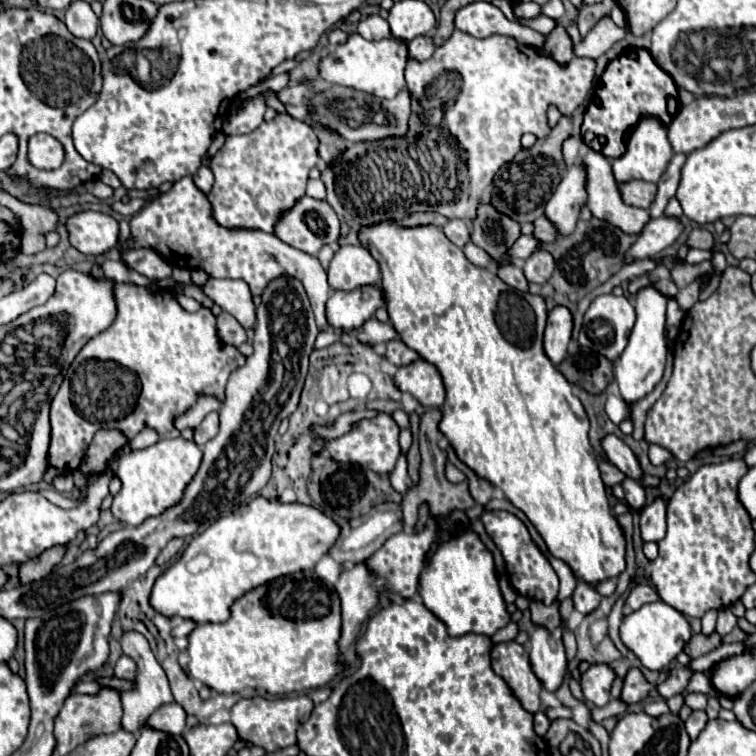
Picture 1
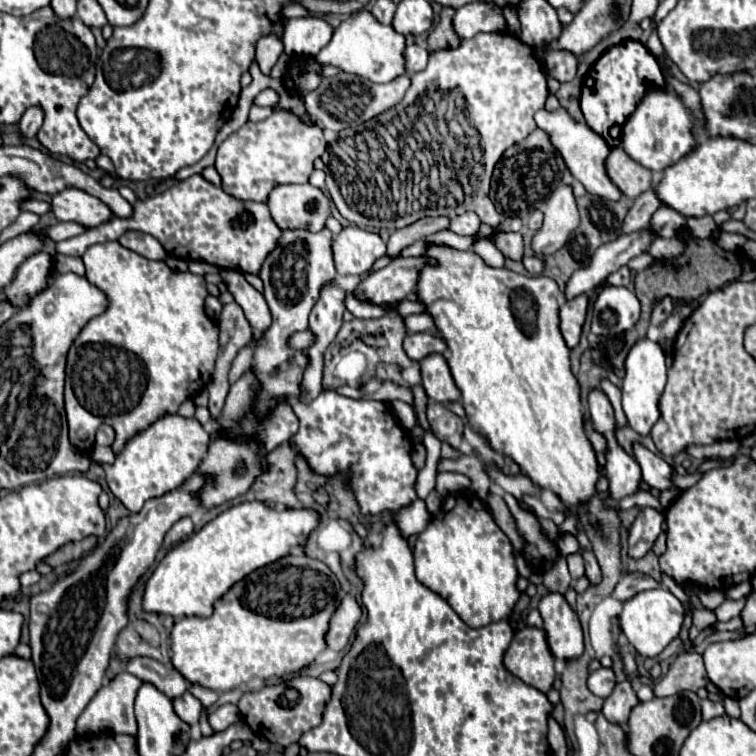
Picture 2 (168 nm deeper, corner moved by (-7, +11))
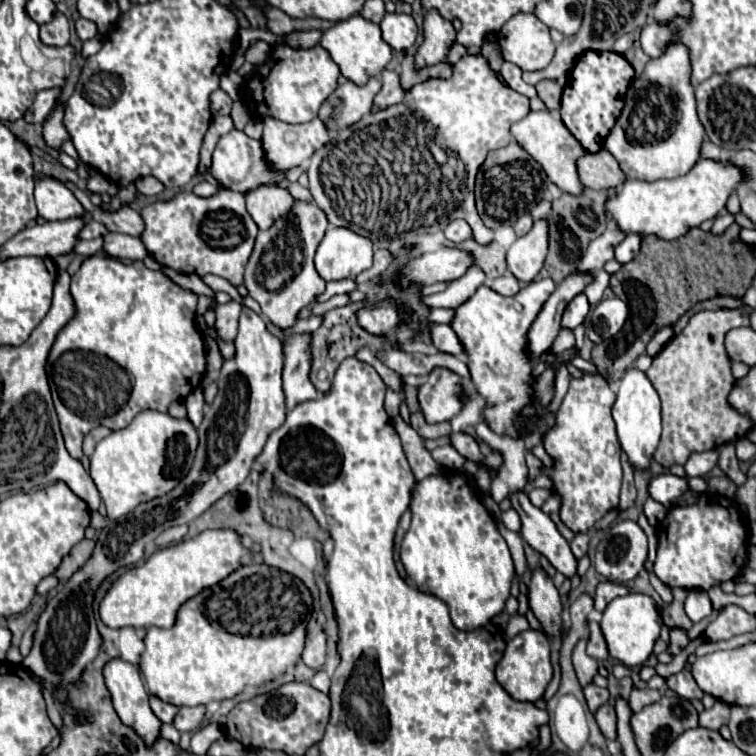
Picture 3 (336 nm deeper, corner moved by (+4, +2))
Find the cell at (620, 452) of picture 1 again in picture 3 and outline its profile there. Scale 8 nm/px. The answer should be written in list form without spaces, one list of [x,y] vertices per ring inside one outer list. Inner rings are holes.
[[[660,473],[650,479],[648,483],[648,493],[654,501],[662,503],[664,507],[674,507],[680,495],[688,491],[688,483],[684,477],[676,477],[672,473]]]

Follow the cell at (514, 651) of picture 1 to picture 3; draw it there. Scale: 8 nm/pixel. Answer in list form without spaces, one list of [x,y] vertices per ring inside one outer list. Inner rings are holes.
[[[526,629],[522,633],[518,633],[512,641],[508,641],[504,657],[496,665],[496,679],[510,693],[512,699],[516,699],[516,701],[538,701],[544,695],[544,689],[548,687],[548,683],[552,679],[550,641],[544,635],[544,631]]]

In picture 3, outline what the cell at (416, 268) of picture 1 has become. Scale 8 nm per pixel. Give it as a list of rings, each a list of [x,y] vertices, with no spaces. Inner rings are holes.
[[[548,277],[524,285],[520,293],[512,297],[504,297],[488,285],[482,285],[466,303],[454,309],[454,319],[450,325],[464,347],[470,383],[474,391],[484,399],[482,419],[496,435],[526,439],[528,431],[538,429],[534,415],[522,415],[524,407],[538,403],[534,395],[538,377],[534,375],[534,363],[526,351],[528,329],[554,289],[556,283]]]

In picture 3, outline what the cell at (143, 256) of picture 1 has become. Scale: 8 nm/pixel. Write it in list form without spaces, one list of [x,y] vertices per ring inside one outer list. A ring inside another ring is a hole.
[[[106,233],[102,249],[118,259],[144,261],[148,257],[148,251],[138,237],[124,237],[122,233]]]

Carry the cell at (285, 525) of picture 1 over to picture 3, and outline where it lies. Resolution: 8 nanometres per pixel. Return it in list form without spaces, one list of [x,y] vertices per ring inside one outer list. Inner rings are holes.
[[[206,529],[194,539],[186,539],[182,543],[170,545],[166,549],[158,549],[144,565],[130,569],[124,573],[108,591],[104,601],[100,603],[100,617],[108,627],[168,627],[176,623],[176,609],[188,601],[188,597],[194,597],[200,593],[200,589],[208,589],[208,585],[218,585],[228,573],[240,569],[240,559],[246,555],[256,555],[256,549],[244,549],[240,545],[240,535],[234,529]]]

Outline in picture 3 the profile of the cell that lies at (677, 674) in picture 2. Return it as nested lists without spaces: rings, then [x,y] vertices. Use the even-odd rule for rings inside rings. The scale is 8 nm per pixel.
[[[646,687],[646,689],[632,689],[628,703],[630,703],[632,711],[636,713],[636,711],[640,711],[642,707],[652,705],[652,703],[656,703],[656,701],[660,701],[660,699],[662,699],[662,693],[660,693],[660,691],[654,691],[654,689],[648,689],[648,687]]]

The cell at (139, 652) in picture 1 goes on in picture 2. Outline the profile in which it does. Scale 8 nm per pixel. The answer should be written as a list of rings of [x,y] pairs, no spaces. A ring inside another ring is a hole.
[[[117,678],[117,682],[109,682],[107,686],[103,686],[95,698],[87,704],[87,708],[83,710],[83,714],[77,720],[77,732],[85,734],[87,730],[91,732],[109,732],[109,734],[129,734],[129,736],[137,736],[137,724],[135,724],[135,714],[133,714],[133,700],[135,700],[135,692],[139,690],[139,684],[143,684],[139,678]]]

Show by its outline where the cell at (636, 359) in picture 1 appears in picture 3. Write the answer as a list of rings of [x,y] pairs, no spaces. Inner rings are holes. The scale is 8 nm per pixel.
[[[628,369],[624,373],[616,393],[616,403],[612,407],[612,417],[616,421],[618,441],[626,451],[630,463],[636,467],[648,467],[660,441],[660,399],[646,373],[640,369]]]

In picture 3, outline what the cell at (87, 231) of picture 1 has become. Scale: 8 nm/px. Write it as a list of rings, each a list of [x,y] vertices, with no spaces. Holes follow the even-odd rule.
[[[48,177],[36,183],[36,207],[38,215],[46,221],[66,221],[72,217],[84,217],[86,211],[70,189],[60,181]]]

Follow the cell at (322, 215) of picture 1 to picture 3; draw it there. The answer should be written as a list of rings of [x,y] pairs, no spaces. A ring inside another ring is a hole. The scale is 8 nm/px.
[[[264,185],[246,195],[248,213],[260,229],[270,229],[276,219],[292,209],[294,203],[296,199],[288,193],[288,189],[278,185]]]

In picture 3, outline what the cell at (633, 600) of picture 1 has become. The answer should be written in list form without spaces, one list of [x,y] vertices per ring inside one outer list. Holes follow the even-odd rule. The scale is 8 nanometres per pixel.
[[[604,581],[604,583],[600,583],[598,589],[596,589],[594,607],[596,607],[596,611],[604,611],[606,605],[608,605],[614,597],[628,595],[628,593],[630,593],[628,585],[620,585],[620,583],[614,583],[614,581]]]

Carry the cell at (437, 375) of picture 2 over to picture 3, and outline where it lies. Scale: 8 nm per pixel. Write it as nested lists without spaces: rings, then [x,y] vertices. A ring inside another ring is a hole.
[[[436,367],[418,387],[418,401],[428,423],[450,421],[464,405],[462,379],[446,367]]]

